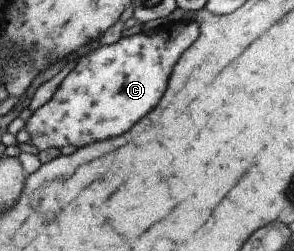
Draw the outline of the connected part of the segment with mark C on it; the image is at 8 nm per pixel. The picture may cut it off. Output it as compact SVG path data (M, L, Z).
M180 18L178 21L163 20L157 34L139 32L119 38L111 45L98 45L93 53L81 57L77 65L59 83L50 99L32 111L30 117L24 121L24 128L28 133L27 143L37 147L39 152L50 148L61 149L65 145L81 147L93 141L117 137L129 127L133 127L161 99L171 67L175 65L179 55L197 39L197 27L198 24L191 18Z

